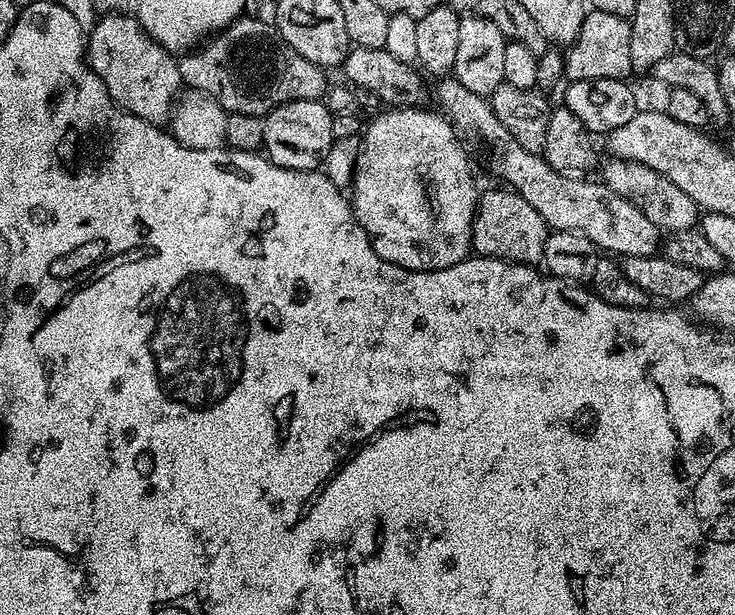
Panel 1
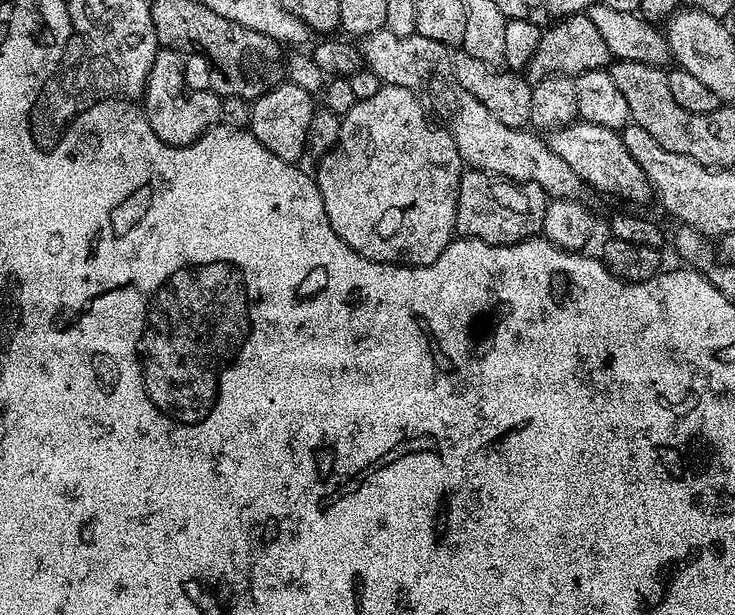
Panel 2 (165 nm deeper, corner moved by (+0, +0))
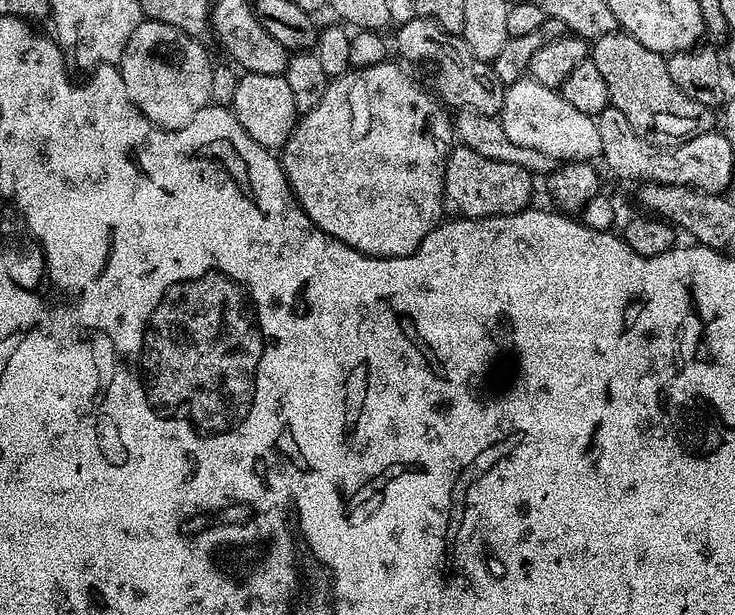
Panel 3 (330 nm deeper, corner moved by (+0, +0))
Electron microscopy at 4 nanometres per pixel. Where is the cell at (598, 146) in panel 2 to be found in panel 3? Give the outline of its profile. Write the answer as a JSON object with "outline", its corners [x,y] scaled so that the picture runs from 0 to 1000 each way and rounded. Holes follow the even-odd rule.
{"outline":[[[727,128],[701,130],[686,146],[686,164],[678,190],[683,211],[703,237],[725,239],[763,265],[807,262],[816,254],[819,231],[810,190],[782,177],[756,146],[737,140]]]}

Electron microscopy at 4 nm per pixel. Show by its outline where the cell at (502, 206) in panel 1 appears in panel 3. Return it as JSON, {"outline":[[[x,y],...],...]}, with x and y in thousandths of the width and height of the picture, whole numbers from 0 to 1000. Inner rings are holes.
{"outline":[[[630,237],[608,249],[604,263],[604,343],[627,358],[654,358],[663,351],[693,351],[712,345],[725,330],[727,286],[699,263],[672,263]]]}

